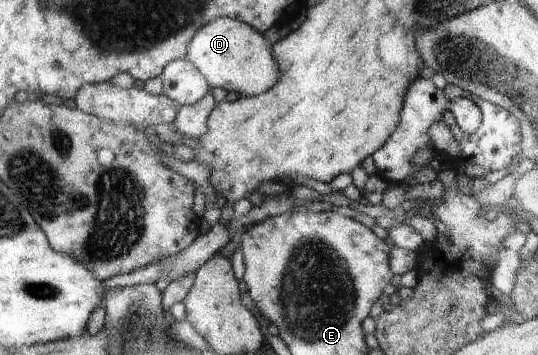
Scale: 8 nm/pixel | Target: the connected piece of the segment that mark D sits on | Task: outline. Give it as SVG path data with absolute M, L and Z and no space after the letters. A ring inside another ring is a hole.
M218 18L201 27L187 47L186 58L202 75L210 88L222 88L228 93L238 91L241 96L261 95L279 79L279 71L272 57L272 47L264 35L234 18Z

